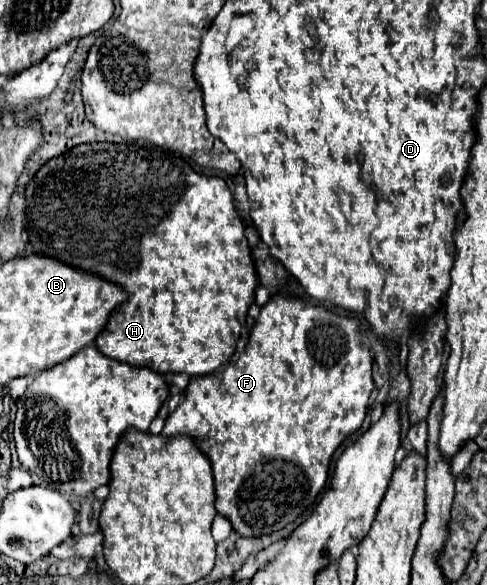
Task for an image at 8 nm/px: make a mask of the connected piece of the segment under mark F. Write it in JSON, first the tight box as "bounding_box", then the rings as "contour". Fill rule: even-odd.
{"bounding_box":[161,294,375,536],"contour":[[[275,294],[275,296],[271,296],[271,300],[265,306],[261,306],[261,312],[255,320],[255,326],[251,328],[249,342],[247,342],[245,350],[239,354],[239,358],[229,362],[223,370],[213,372],[209,376],[193,376],[189,386],[185,388],[183,402],[167,418],[165,428],[161,432],[163,436],[177,436],[177,434],[193,436],[197,440],[199,448],[209,456],[213,476],[215,476],[215,496],[217,496],[215,508],[219,514],[229,518],[229,522],[233,524],[233,530],[237,534],[241,534],[241,536],[265,536],[265,534],[277,532],[277,530],[285,528],[287,524],[295,522],[295,518],[301,516],[317,500],[319,492],[323,490],[323,486],[327,482],[327,472],[329,472],[329,462],[331,462],[333,452],[341,446],[345,436],[349,436],[361,428],[363,418],[367,416],[369,396],[371,396],[375,384],[371,378],[373,358],[371,358],[369,348],[361,344],[359,326],[361,326],[361,322],[357,318],[345,316],[345,314],[335,312],[335,310],[327,310],[323,306],[303,302],[299,298],[285,298],[281,294]]]}

